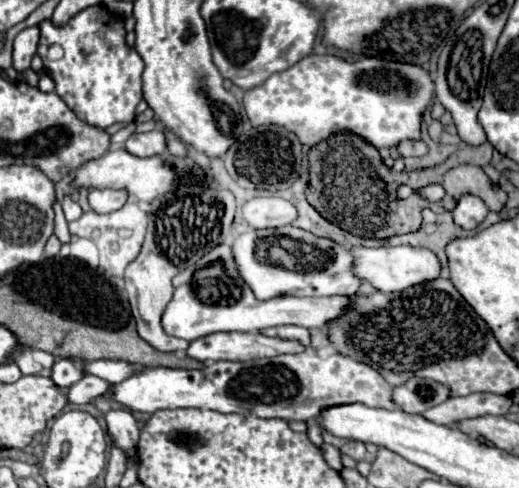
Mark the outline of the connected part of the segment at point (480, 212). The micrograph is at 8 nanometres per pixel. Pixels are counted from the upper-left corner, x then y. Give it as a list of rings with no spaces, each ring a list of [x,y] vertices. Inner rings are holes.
[[[462,194],[458,198],[456,208],[452,210],[454,222],[466,230],[476,228],[486,218],[486,214],[488,214],[486,204],[478,196],[472,196],[472,194]]]

